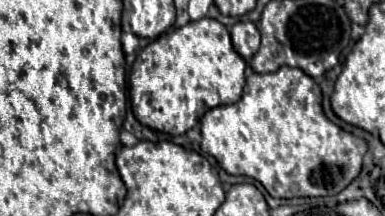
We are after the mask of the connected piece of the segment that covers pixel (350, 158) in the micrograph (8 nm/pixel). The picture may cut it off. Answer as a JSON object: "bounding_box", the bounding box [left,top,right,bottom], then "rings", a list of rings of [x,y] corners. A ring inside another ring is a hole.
{"bounding_box":[201,66,367,198],"rings":[[[285,66],[271,74],[251,74],[243,91],[239,102],[211,108],[201,118],[201,150],[211,154],[225,172],[243,174],[261,182],[273,198],[335,196],[361,172],[367,142],[325,118],[321,108],[321,88],[299,68]]]}

